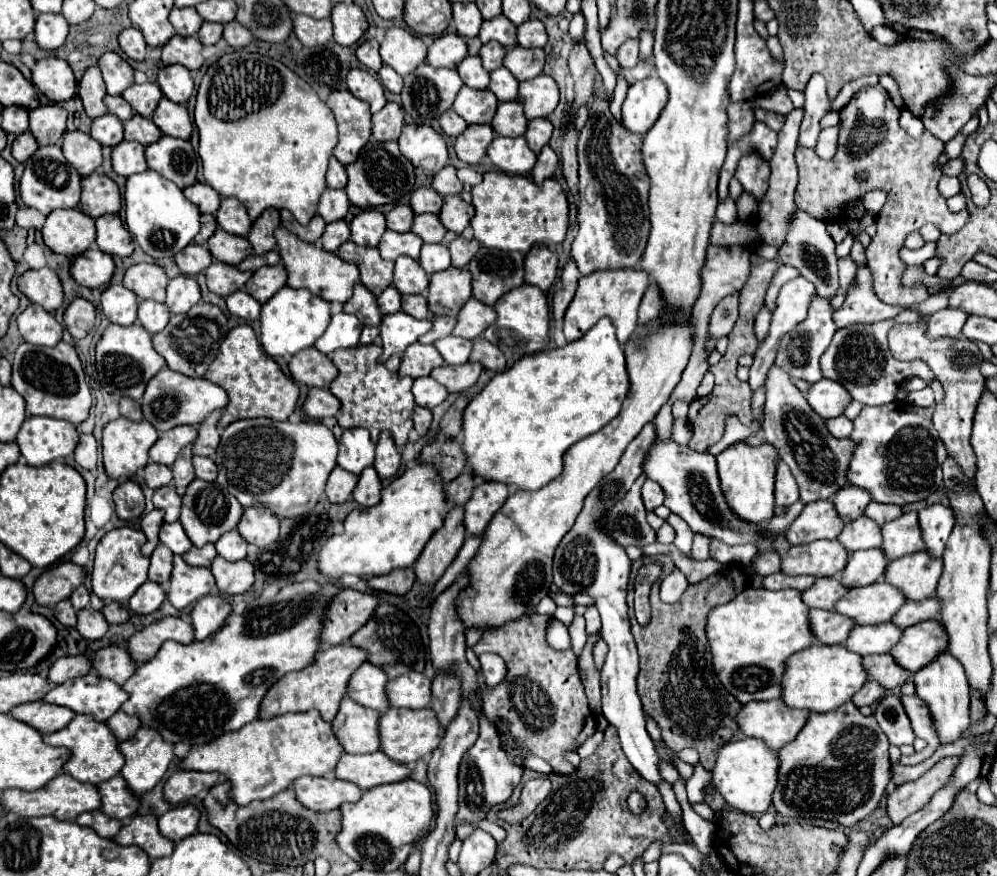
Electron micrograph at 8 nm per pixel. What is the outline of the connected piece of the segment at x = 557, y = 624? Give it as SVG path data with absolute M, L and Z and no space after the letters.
M551 621L547 629L547 641L549 645L555 645L557 651L569 651L571 649L571 637L567 631L567 625L561 621Z

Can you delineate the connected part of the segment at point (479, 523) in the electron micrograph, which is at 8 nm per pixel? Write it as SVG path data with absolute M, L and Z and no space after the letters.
M481 481L475 487L471 499L465 503L463 523L467 533L473 535L483 533L507 497L509 497L509 485L497 485L497 481Z

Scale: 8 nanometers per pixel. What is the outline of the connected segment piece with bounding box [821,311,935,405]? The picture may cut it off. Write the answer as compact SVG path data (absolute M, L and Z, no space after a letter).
M901 311L895 319L877 321L873 325L851 325L845 329L837 329L829 349L821 355L823 377L839 381L851 393L851 397L863 405L891 403L899 385L911 379L911 375L917 375L929 383L935 375L929 365L925 365L925 361L897 361L887 347L889 329L895 323L911 323L915 319L919 319L917 311Z

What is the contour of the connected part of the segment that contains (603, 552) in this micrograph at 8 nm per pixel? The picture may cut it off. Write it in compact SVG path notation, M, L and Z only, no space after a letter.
M647 423L641 433L633 439L631 445L627 445L623 457L619 459L613 473L603 477L599 485L587 495L585 507L581 515L577 517L573 529L561 539L561 545L557 547L557 553L553 557L553 583L563 591L571 593L571 587L577 587L577 591L587 593L595 599L595 605L601 615L601 633L605 643L609 645L609 653L605 659L605 665L601 669L601 689L603 689L603 717L617 727L621 735L621 747L629 759L629 763L637 769L637 773L647 779L653 785L663 783L663 777L659 773L659 755L655 751L655 745L645 729L643 719L643 707L641 699L635 689L635 679L639 673L639 653L635 639L631 635L629 615L627 615L627 587L629 587L629 575L631 575L631 559L617 543L613 543L607 535L599 529L599 519L605 513L607 507L615 503L615 499L621 499L633 481L643 473L641 465L645 463L645 453L649 453L649 445L653 445L657 433L655 423Z

